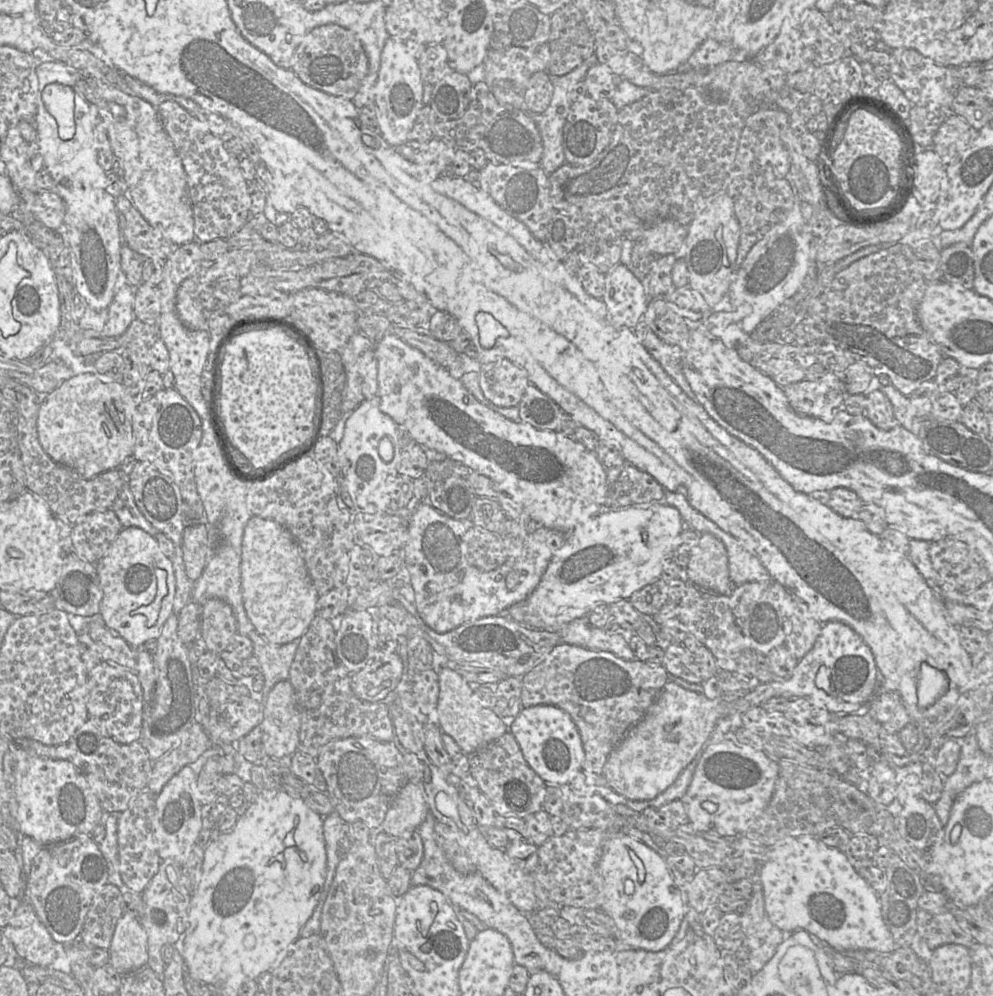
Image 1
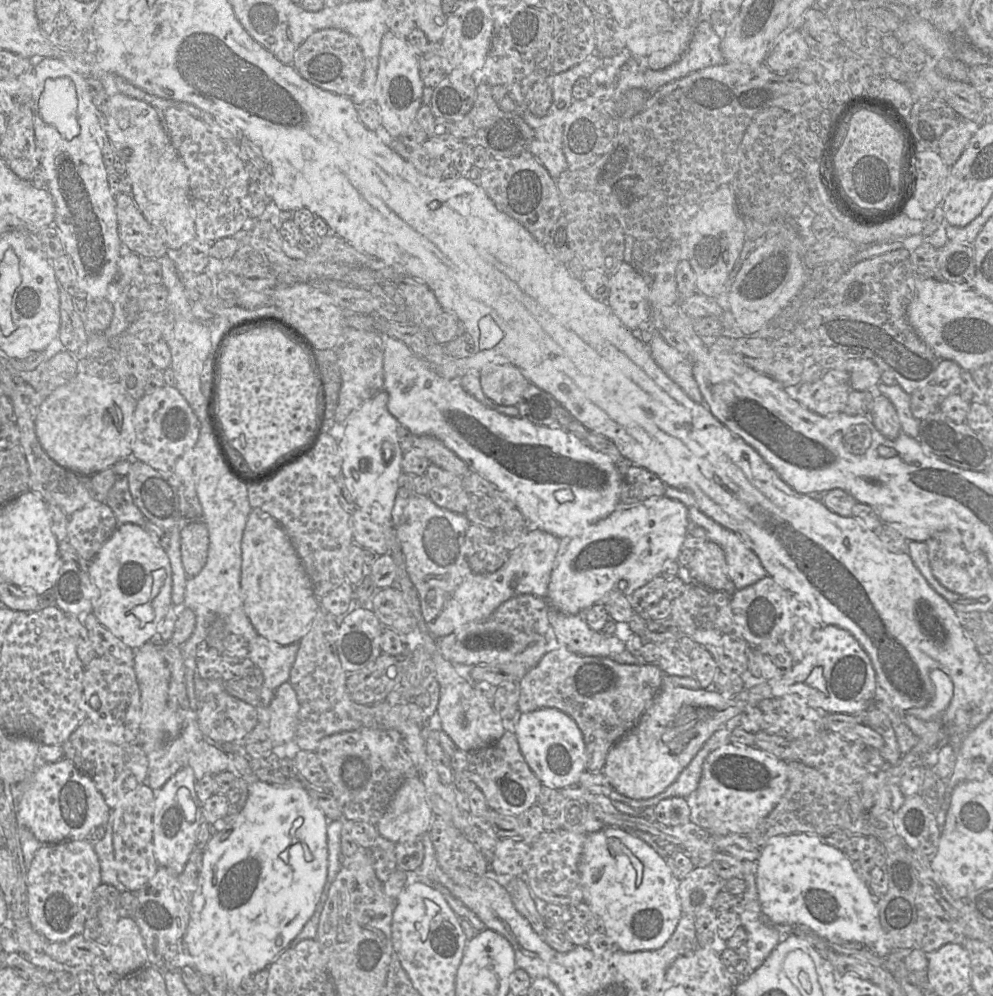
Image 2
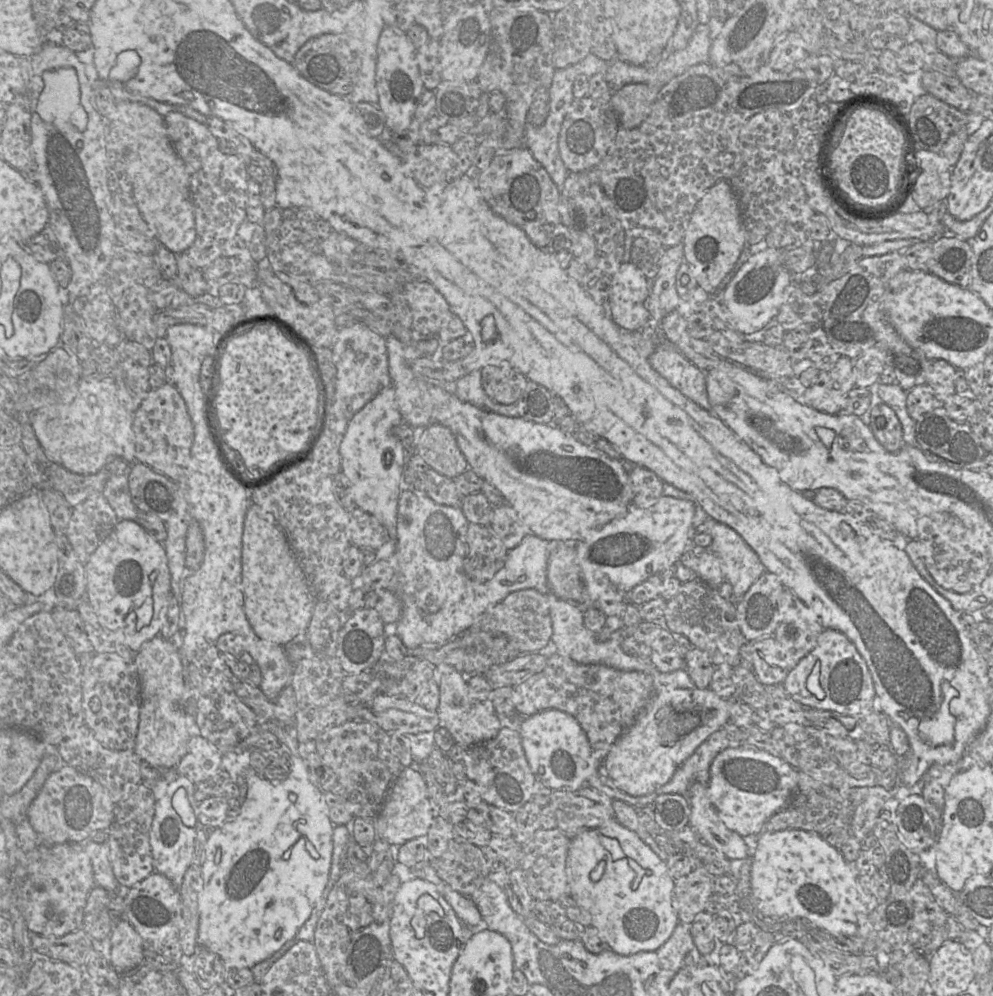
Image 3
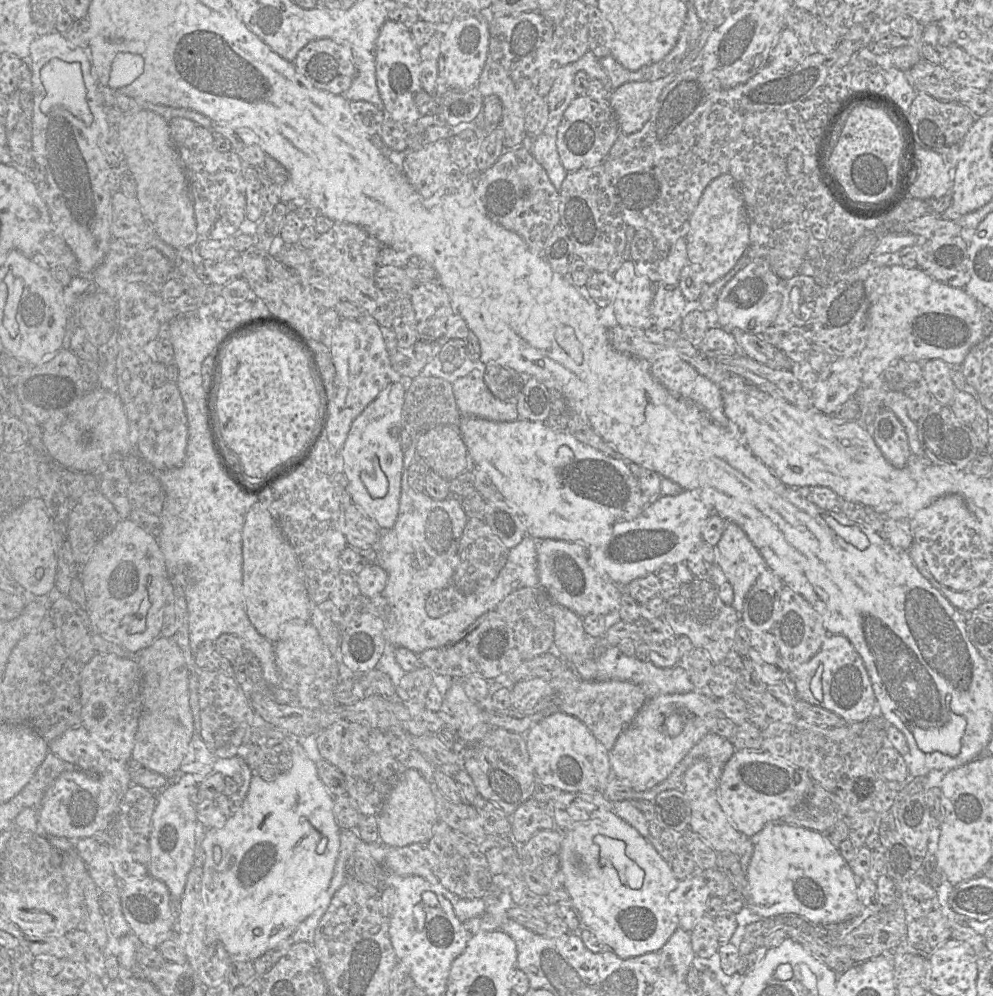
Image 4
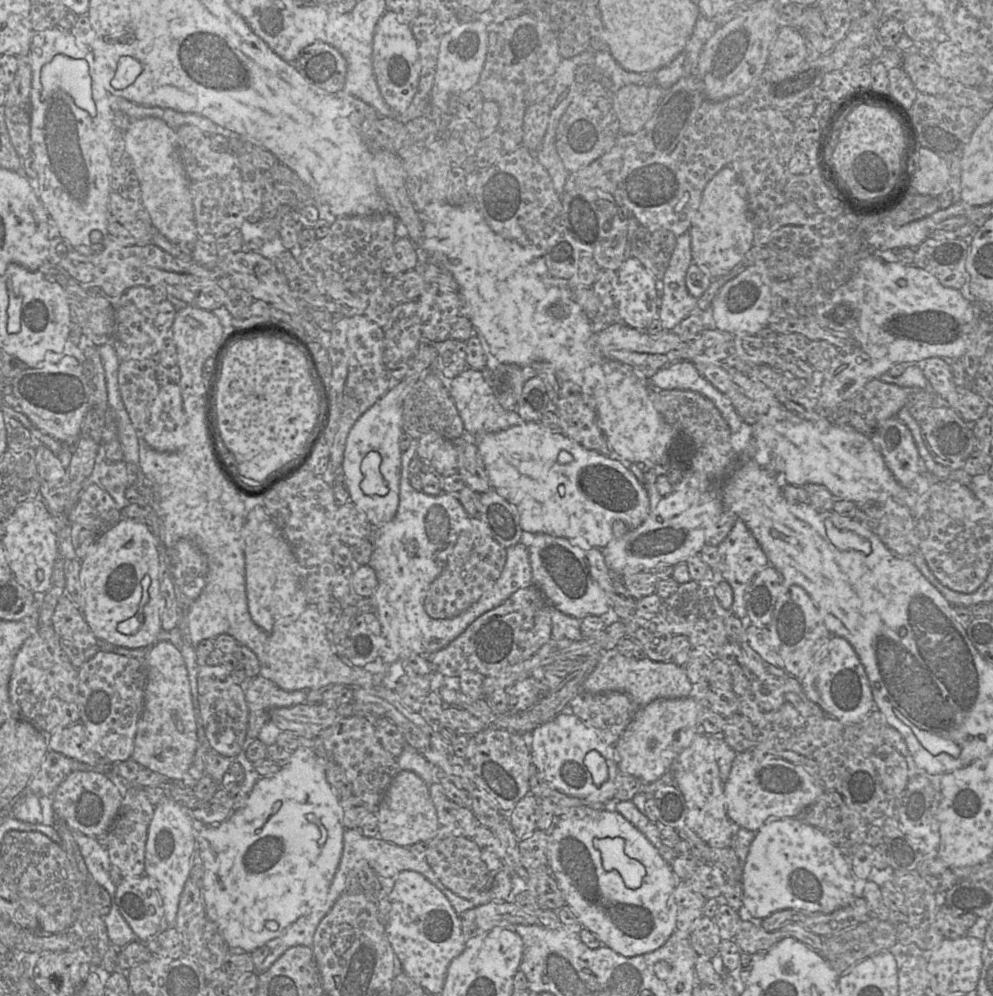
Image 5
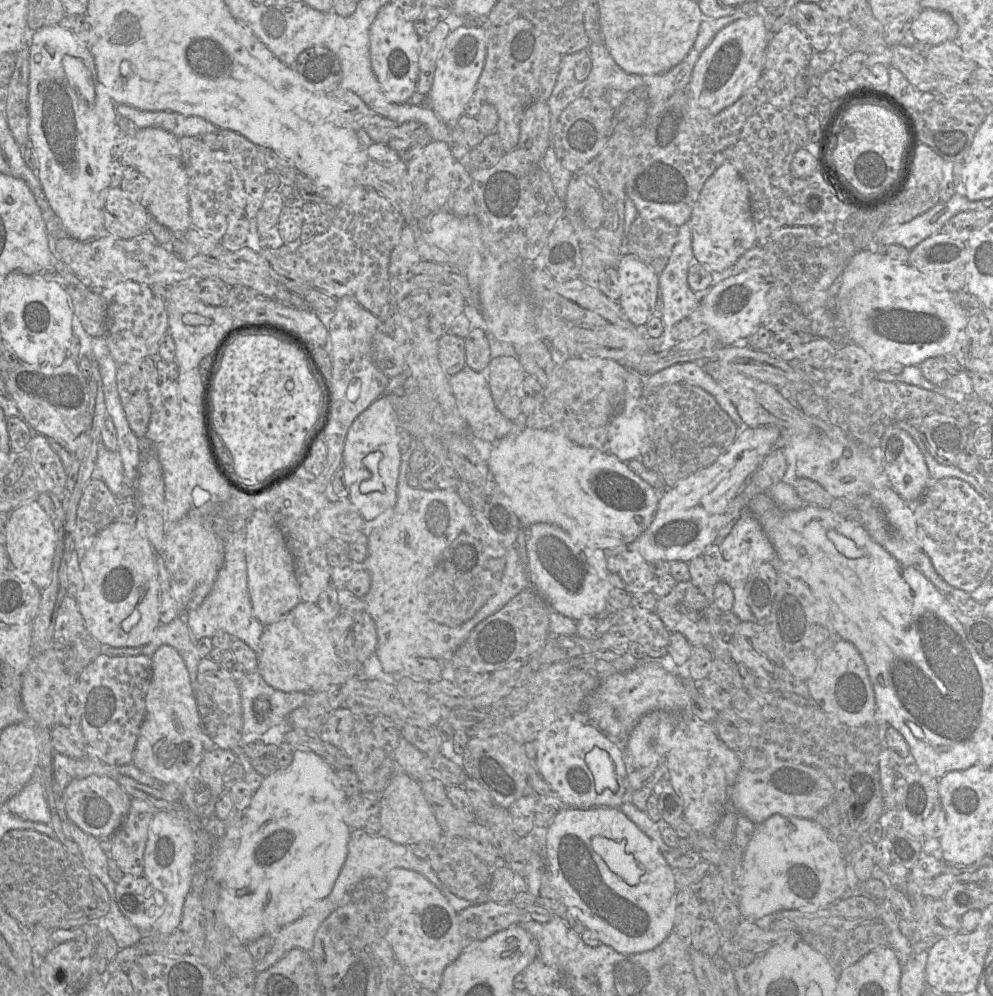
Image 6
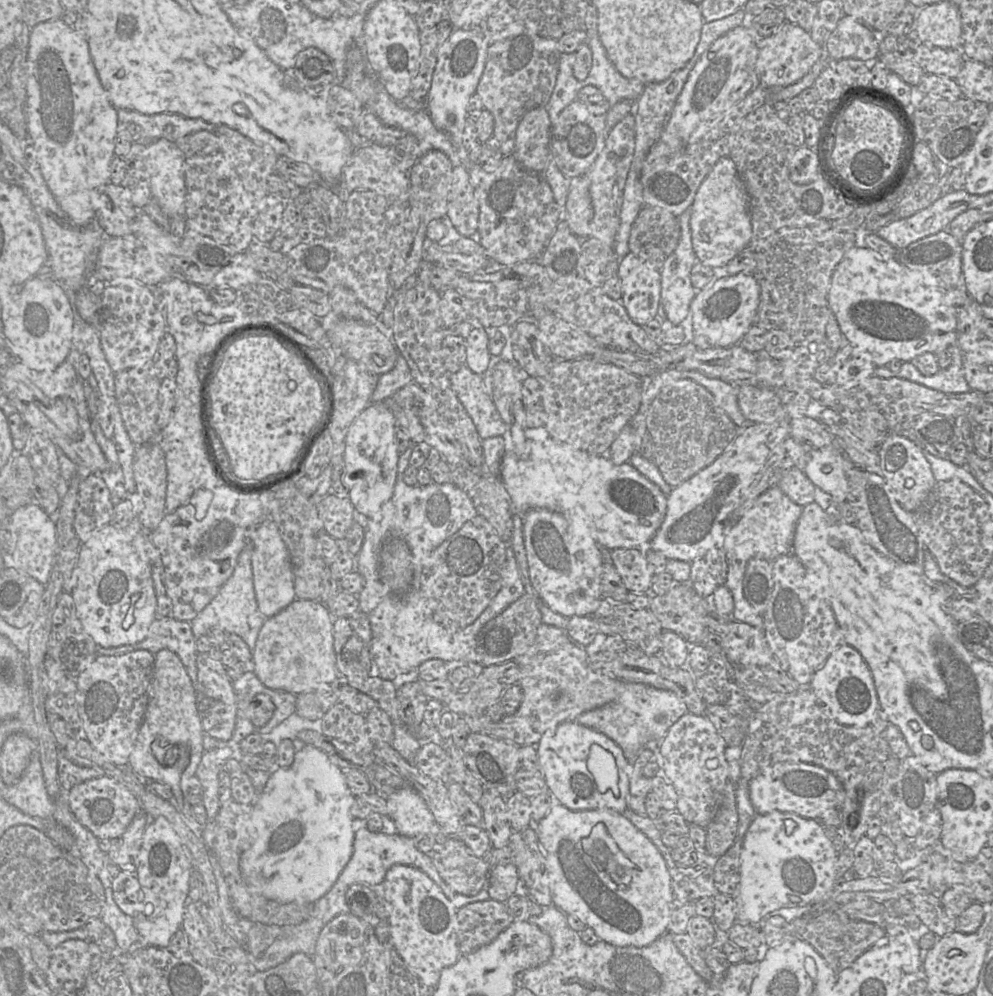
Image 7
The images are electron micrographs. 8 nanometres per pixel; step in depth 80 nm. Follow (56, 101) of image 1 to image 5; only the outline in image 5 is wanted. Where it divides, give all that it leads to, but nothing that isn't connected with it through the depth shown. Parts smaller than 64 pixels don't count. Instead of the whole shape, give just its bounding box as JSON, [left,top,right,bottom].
[41,54,96,117]

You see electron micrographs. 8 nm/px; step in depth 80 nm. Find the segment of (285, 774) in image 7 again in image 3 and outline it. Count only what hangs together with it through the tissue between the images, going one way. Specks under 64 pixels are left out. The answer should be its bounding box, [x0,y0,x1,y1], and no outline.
[198,756,335,969]

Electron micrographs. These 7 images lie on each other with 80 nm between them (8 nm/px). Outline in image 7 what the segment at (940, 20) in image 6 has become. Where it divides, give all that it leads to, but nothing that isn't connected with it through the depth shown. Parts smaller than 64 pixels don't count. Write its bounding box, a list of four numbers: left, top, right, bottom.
[913,1,961,49]

